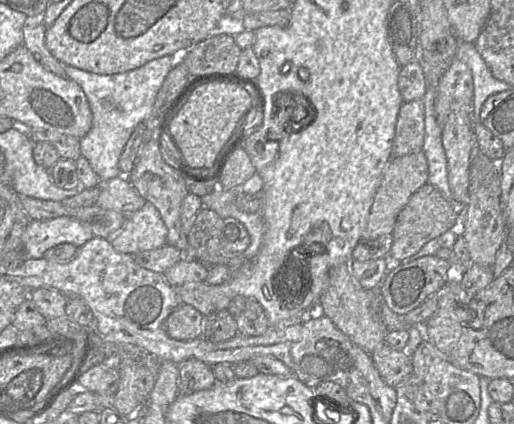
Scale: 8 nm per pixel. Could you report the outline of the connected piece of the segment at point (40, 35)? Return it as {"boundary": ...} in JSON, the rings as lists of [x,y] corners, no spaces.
{"boundary":[[[45,24],[36,27],[23,27],[23,45],[33,54],[35,59],[46,69],[58,76],[65,77],[64,65],[48,50],[45,44]]]}

